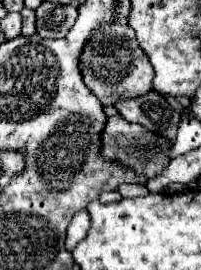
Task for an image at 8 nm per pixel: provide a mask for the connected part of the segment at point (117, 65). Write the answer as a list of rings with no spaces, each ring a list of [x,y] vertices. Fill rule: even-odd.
[[[114,22],[114,26],[106,26],[106,30],[98,30],[98,34],[94,34],[90,46],[82,52],[82,74],[86,86],[90,86],[104,106],[114,106],[118,100],[138,98],[154,90],[154,68],[150,66],[144,50],[138,46],[134,30],[120,22]]]

